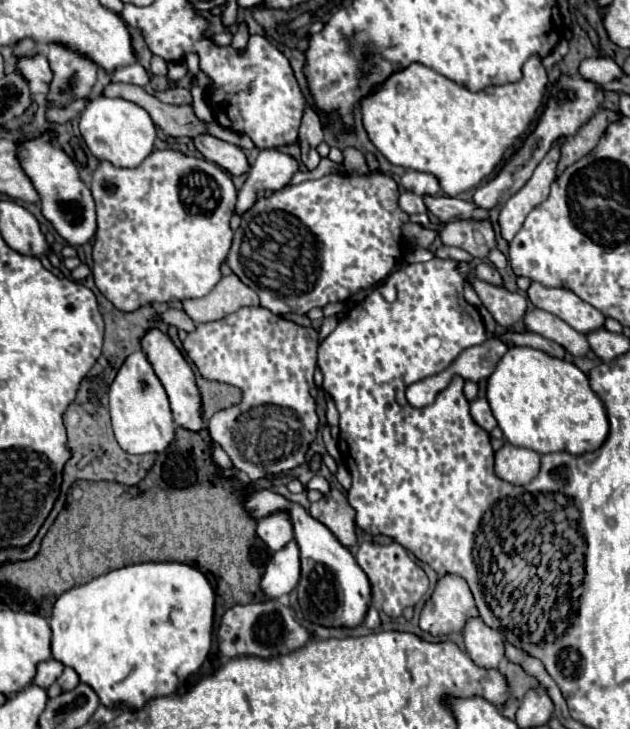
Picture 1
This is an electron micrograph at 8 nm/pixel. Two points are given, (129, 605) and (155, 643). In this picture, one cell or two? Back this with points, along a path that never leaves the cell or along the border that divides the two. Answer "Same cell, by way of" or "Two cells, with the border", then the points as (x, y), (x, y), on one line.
Same cell, by way of (137, 627)

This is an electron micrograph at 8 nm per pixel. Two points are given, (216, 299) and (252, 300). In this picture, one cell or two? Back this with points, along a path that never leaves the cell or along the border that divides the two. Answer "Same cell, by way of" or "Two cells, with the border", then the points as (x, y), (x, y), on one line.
Same cell, by way of (229, 302)

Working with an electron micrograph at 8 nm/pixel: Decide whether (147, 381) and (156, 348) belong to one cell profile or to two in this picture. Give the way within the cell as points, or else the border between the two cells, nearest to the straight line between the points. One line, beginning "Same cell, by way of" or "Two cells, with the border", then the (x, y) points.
Two cells, with the border (142, 351), (151, 363), (163, 388), (165, 388), (176, 426)

